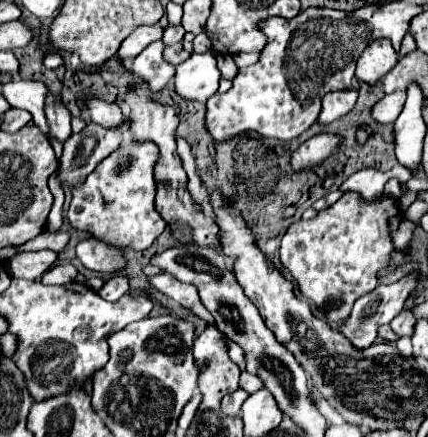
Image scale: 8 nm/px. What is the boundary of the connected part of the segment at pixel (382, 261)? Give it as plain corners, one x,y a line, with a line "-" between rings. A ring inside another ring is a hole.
349,191
335,205
331,205
329,209
319,211
319,215
315,219
295,221
287,229
287,233
281,239
281,263
293,275
299,291
305,297
313,299
313,303
317,307
325,309
327,321
347,319
349,313
351,313
353,303
361,295
375,289
377,271
387,265
389,253
393,251
393,245
389,243
389,231
393,231
393,227
397,227
397,223
401,221
401,215
403,215
401,209
389,197
381,197
381,199
375,199
375,201
365,201
357,193

